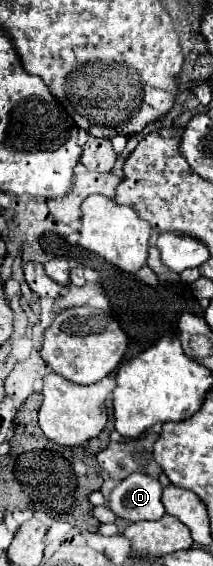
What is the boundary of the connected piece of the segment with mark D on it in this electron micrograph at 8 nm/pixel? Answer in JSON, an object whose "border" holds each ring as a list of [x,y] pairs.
{"border":[[[131,474],[121,480],[109,496],[109,508],[127,522],[159,520],[165,514],[161,504],[163,486],[147,474]]]}

